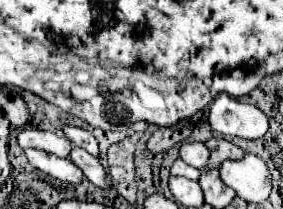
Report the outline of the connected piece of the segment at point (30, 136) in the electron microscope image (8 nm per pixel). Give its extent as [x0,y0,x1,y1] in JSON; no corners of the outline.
[17,128,71,158]

